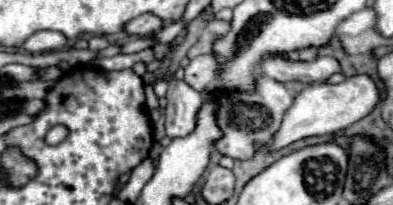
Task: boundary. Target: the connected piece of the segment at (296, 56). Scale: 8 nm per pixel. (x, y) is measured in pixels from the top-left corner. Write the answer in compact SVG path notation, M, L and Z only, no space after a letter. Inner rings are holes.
M310 47L310 49L306 49L306 51L292 51L290 55L286 55L290 61L314 61L316 57L318 57L318 53L316 53L316 49L314 47Z

